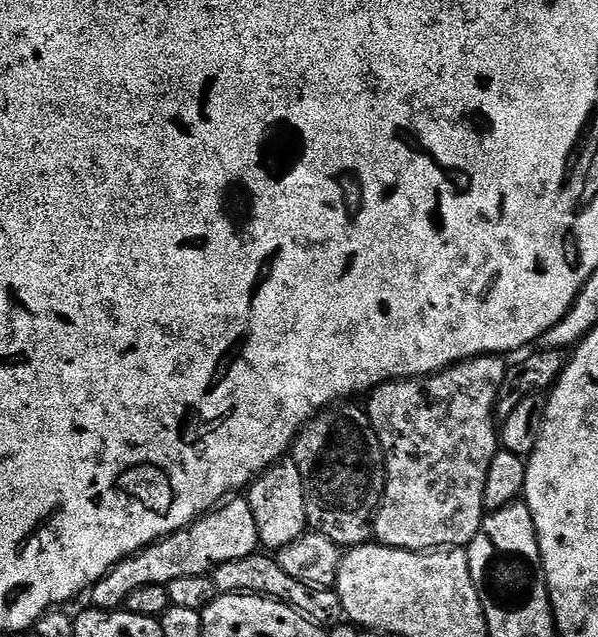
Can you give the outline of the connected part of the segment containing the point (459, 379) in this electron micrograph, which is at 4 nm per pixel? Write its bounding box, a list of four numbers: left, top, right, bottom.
[366,355,509,551]

